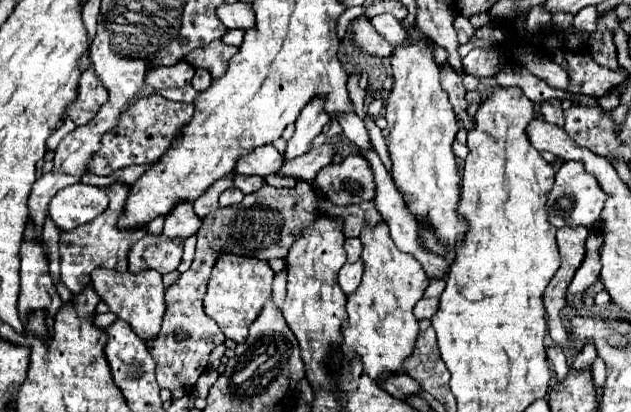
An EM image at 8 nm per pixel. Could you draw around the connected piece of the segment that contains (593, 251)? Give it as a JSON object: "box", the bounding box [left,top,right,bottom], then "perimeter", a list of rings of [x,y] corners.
{"box":[568,231,602,295],"perimeter":[[[592,231],[586,241],[586,259],[580,265],[580,269],[576,271],[576,275],[568,287],[568,293],[572,293],[572,295],[584,293],[590,285],[596,283],[596,279],[600,275],[600,257],[598,257],[600,245],[602,245],[602,237],[596,231]]]}

